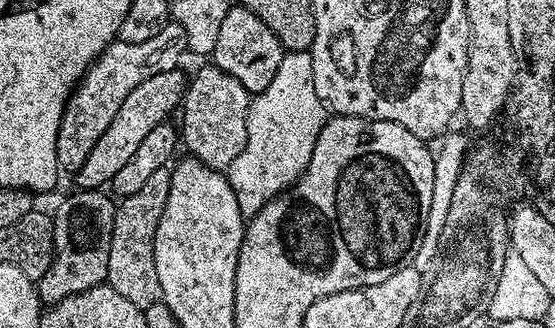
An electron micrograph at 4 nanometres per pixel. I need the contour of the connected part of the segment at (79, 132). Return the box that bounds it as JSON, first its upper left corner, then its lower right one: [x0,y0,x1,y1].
[57,21,187,172]

